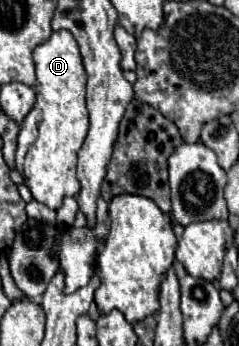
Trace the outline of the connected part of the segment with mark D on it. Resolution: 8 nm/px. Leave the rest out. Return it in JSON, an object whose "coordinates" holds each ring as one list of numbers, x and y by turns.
{"coordinates":[[66,30,54,32,50,40,34,50,36,64,36,104,22,122,16,148,16,170,22,174,24,184,30,188,34,200,56,210,62,206,64,196,76,196,80,182,76,178,78,150,88,132,86,110,86,72,82,66,80,50,74,36]]}

